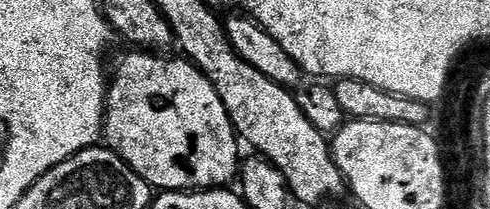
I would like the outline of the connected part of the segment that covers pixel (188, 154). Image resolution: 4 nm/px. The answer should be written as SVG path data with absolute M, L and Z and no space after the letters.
M130 49L115 67L113 64L104 120L105 142L159 192L225 188L240 175L240 136L234 130L230 110L195 63L185 57L166 58L170 57Z

